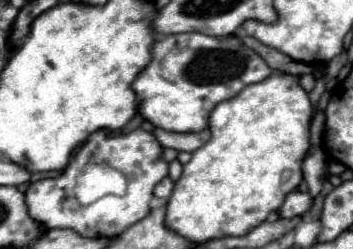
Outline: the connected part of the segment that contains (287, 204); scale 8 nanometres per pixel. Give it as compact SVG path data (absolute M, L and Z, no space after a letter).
M290 192L280 208L280 216L284 218L294 218L294 216L302 216L304 212L308 212L314 204L314 198L310 194L304 192Z

